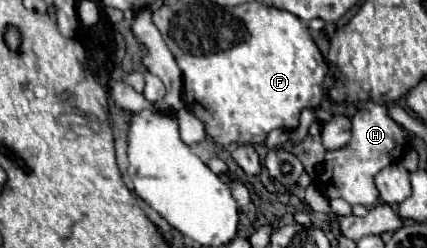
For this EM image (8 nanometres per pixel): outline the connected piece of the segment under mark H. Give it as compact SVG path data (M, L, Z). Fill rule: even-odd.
M370 103L370 107L362 107L351 119L351 123L352 133L350 143L348 143L344 149L328 151L328 153L326 153L324 171L322 171L320 177L316 179L316 185L318 185L318 189L322 191L322 195L324 195L326 199L336 199L336 197L340 197L340 199L348 201L350 205L360 203L360 205L364 205L364 207L374 207L376 201L378 201L378 189L376 189L376 185L374 185L374 175L376 175L380 169L384 169L386 165L396 163L396 161L400 159L400 153L404 153L404 151L408 149L408 141L410 141L410 139L408 139L408 135L402 131L402 127L400 127L396 121L392 121L392 119L388 117L386 107L376 105L376 103Z

